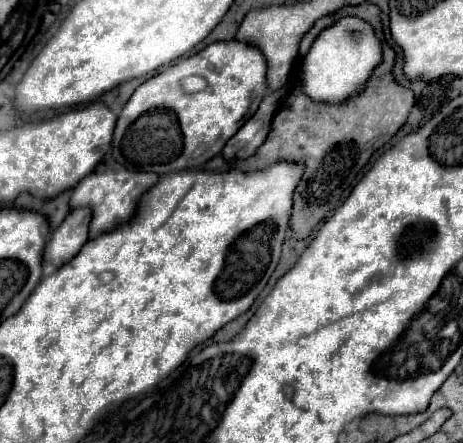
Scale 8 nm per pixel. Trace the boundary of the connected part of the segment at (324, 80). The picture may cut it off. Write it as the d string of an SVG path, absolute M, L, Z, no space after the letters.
M343 18L331 28L323 30L311 52L305 56L301 68L305 94L317 102L341 102L343 98L355 94L355 90L363 90L369 74L379 62L381 46L373 28L361 18Z

